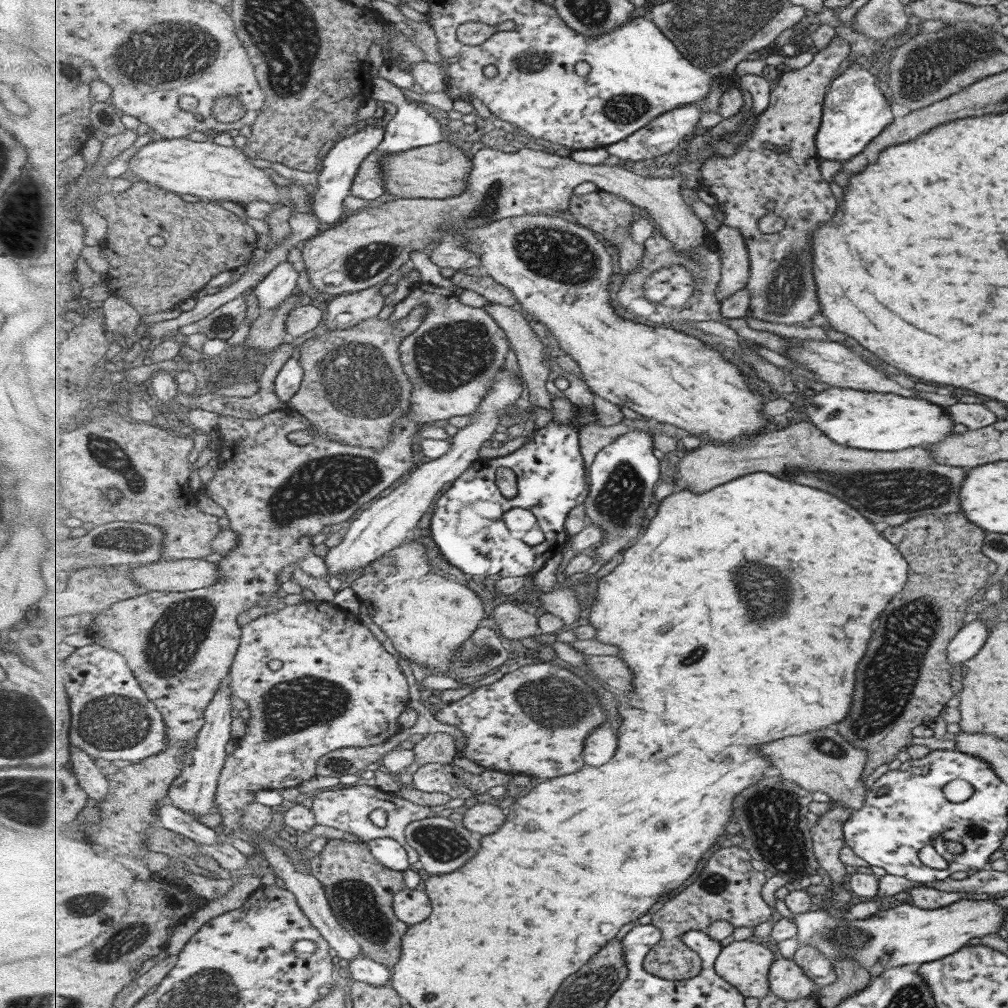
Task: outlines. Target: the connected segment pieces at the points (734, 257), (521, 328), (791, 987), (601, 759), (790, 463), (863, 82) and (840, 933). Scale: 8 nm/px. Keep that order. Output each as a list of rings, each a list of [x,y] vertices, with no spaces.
[[[721,224],[710,236],[721,255],[722,280],[718,288],[718,300],[728,300],[739,290],[748,286],[751,275],[751,260],[745,238],[740,230]]]
[[[490,301],[488,306],[486,306],[488,314],[499,323],[500,328],[508,336],[508,343],[512,346],[517,356],[520,372],[527,382],[530,402],[534,406],[551,411],[553,410],[553,397],[547,390],[547,380],[550,380],[549,376],[551,376],[552,372],[549,372],[549,368],[544,364],[546,355],[543,353],[543,350],[545,350],[543,342],[541,342],[540,336],[533,332],[533,326],[529,324],[529,320],[513,309],[513,307],[491,303]]]
[[[781,957],[772,964],[769,985],[772,986],[770,994],[779,995],[789,1001],[808,997],[815,988],[813,979],[805,973],[804,967],[794,957]]]
[[[601,726],[601,728],[593,730],[585,744],[585,762],[589,766],[603,766],[615,756],[617,736],[611,728]]]
[[[809,420],[761,433],[751,441],[747,439],[733,445],[709,442],[699,449],[689,450],[677,463],[672,478],[678,485],[677,490],[693,490],[701,495],[736,478],[761,471],[786,481],[805,482],[807,486],[829,490],[829,494],[837,494],[837,498],[849,502],[849,506],[857,506],[865,518],[892,527],[918,516],[959,513],[957,494],[967,469],[936,463],[926,447],[895,452],[846,447],[833,442]]]
[[[857,64],[847,67],[833,79],[824,97],[824,112],[816,136],[817,154],[823,160],[839,160],[841,163],[848,161],[863,152],[869,140],[875,139],[892,121],[889,102],[885,100],[881,88],[879,77],[875,84],[875,76]]]
[[[992,897],[986,900],[961,899],[933,910],[921,910],[905,901],[887,910],[877,910],[863,920],[849,915],[836,918],[823,910],[796,914],[794,920],[798,928],[798,947],[818,947],[831,961],[841,955],[853,958],[875,977],[891,967],[921,965],[948,957],[973,938],[995,934],[1003,926],[1005,914],[1007,909],[995,904]]]

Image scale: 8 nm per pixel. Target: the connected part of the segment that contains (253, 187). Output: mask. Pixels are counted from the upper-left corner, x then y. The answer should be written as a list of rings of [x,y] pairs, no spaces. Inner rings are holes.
[[[197,136],[149,141],[129,160],[131,172],[143,181],[167,191],[190,194],[209,202],[234,202],[249,206],[255,200],[267,200],[275,207],[283,202],[279,185],[263,170],[257,168],[242,148],[221,146]]]

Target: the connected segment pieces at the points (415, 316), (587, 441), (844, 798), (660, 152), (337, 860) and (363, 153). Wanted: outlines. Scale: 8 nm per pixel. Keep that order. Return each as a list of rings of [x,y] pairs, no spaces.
[[[417,306],[401,320],[393,322],[389,317],[369,318],[348,330],[333,330],[305,341],[300,352],[305,370],[303,388],[288,403],[288,409],[303,414],[316,430],[291,434],[293,442],[305,446],[313,442],[313,433],[325,434],[329,440],[348,443],[349,446],[384,448],[393,442],[393,424],[406,419],[412,410],[413,383],[405,373],[401,362],[400,347],[409,335],[416,332],[427,318],[427,306]]]
[[[589,421],[579,429],[581,452],[585,458],[585,468],[587,470],[587,482],[591,484],[591,466],[595,462],[599,451],[615,441],[619,435],[627,433],[630,429],[622,423],[610,426],[601,426],[595,421]]]
[[[827,726],[825,730],[813,730],[809,734],[791,736],[769,746],[761,746],[761,752],[773,762],[772,766],[779,770],[780,777],[793,780],[802,788],[813,792],[823,792],[831,801],[839,801],[843,806],[853,811],[859,811],[864,804],[866,792],[861,782],[864,767],[867,765],[866,752],[853,747],[843,735],[836,730],[836,726]]]
[[[689,104],[683,108],[671,110],[671,112],[661,114],[653,122],[649,122],[644,129],[637,130],[635,134],[628,136],[625,140],[607,146],[607,151],[611,155],[631,163],[637,160],[647,160],[647,158],[657,158],[673,152],[677,146],[683,147],[685,140],[688,140],[693,134],[699,132],[699,122],[701,122],[701,110],[699,104]]]
[[[329,839],[325,848],[309,861],[309,872],[321,880],[337,920],[360,942],[362,952],[390,969],[397,965],[404,952],[404,936],[410,928],[397,917],[393,904],[396,895],[407,889],[403,871],[383,865],[361,840]]]
[[[376,122],[365,126],[361,130],[357,130],[352,135],[338,139],[324,153],[318,177],[318,189],[315,191],[314,208],[321,220],[324,228],[335,227],[335,224],[341,222],[343,212],[348,212],[345,208],[345,198],[351,196],[351,188],[353,188],[353,180],[356,178],[363,161],[373,151],[377,150],[377,146],[385,140],[385,128],[378,126]]]

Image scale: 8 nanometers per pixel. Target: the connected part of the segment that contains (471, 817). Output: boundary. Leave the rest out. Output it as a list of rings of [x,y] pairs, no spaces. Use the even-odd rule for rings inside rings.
[[[477,802],[462,812],[464,826],[483,838],[499,831],[508,820],[508,812],[496,804]]]

